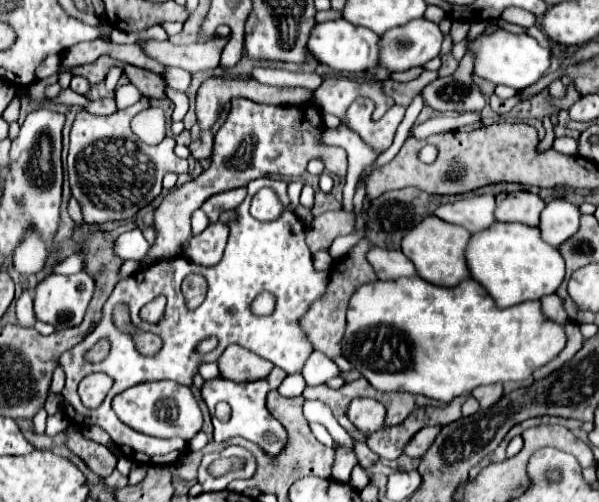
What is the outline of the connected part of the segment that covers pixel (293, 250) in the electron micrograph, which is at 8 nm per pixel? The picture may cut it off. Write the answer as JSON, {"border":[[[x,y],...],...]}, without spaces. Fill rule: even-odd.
{"border":[[[266,176],[252,180],[248,184],[246,200],[236,208],[236,220],[228,222],[228,228],[230,228],[228,244],[226,244],[222,260],[216,266],[200,266],[200,264],[194,264],[180,256],[174,260],[162,260],[156,266],[142,268],[142,270],[134,272],[130,278],[120,280],[114,286],[114,292],[111,293],[108,302],[104,304],[102,324],[98,324],[94,328],[94,332],[88,338],[84,338],[84,342],[76,344],[72,350],[68,350],[60,356],[60,366],[66,374],[66,386],[62,390],[64,404],[70,404],[80,414],[80,418],[84,418],[84,422],[88,426],[92,424],[92,426],[100,426],[102,430],[106,430],[110,434],[112,442],[120,448],[120,452],[134,462],[152,464],[152,466],[172,464],[182,456],[182,452],[186,450],[186,444],[178,438],[174,438],[174,440],[150,438],[150,436],[144,436],[144,434],[128,428],[126,424],[122,424],[110,408],[110,400],[118,392],[122,392],[134,384],[154,382],[154,380],[174,380],[178,384],[192,386],[192,378],[198,374],[198,366],[204,362],[218,362],[218,358],[230,344],[238,344],[238,346],[274,362],[288,374],[298,374],[302,370],[304,362],[308,360],[308,356],[312,354],[312,346],[306,342],[304,334],[300,332],[298,320],[308,310],[308,306],[324,294],[326,284],[328,284],[328,272],[314,270],[312,254],[306,246],[306,232],[304,232],[306,228],[292,210],[286,210],[278,220],[272,220],[272,222],[260,222],[250,216],[250,212],[248,212],[250,200],[262,186],[274,188],[276,194],[280,196],[282,204],[290,206],[290,198],[286,192],[288,182],[278,180],[278,178],[266,178]],[[192,272],[200,272],[208,280],[206,300],[196,310],[188,310],[182,290],[180,290],[184,276],[188,276]],[[262,292],[270,292],[276,298],[276,308],[268,316],[256,316],[250,310],[252,302]],[[160,294],[164,294],[168,298],[164,318],[158,324],[144,324],[138,318],[140,308],[144,304],[152,302]],[[118,304],[128,306],[130,320],[136,328],[152,332],[162,338],[162,348],[158,354],[154,354],[154,356],[140,354],[132,340],[132,334],[122,332],[114,326],[112,310]],[[214,332],[220,340],[218,348],[214,352],[210,352],[208,356],[198,356],[196,344],[200,340],[212,336]],[[100,338],[110,338],[110,344],[112,344],[110,356],[106,360],[102,360],[102,364],[86,364],[82,360],[82,354],[92,346],[92,340],[100,340]],[[92,372],[106,372],[114,380],[112,392],[108,392],[104,404],[96,410],[84,408],[78,398],[78,392],[76,392],[80,380]]]}

